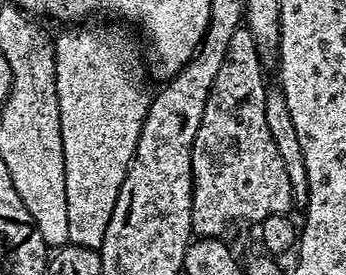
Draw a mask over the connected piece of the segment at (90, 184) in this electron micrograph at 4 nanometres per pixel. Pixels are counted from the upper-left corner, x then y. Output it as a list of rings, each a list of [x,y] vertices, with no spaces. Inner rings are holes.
[[[92,26],[89,30],[72,28],[69,34],[56,34],[56,87],[58,88],[58,112],[60,113],[60,127],[62,128],[62,152],[64,153],[64,167],[66,168],[66,213],[70,216],[70,232],[68,240],[71,245],[99,250],[102,240],[106,240],[106,224],[110,224],[110,215],[114,212],[114,200],[118,200],[118,188],[122,188],[122,180],[126,180],[128,165],[132,162],[134,148],[138,144],[138,136],[142,132],[142,124],[146,120],[149,91],[144,91],[144,74],[140,71],[140,54],[132,43],[128,34],[120,30],[107,30],[104,26]]]

